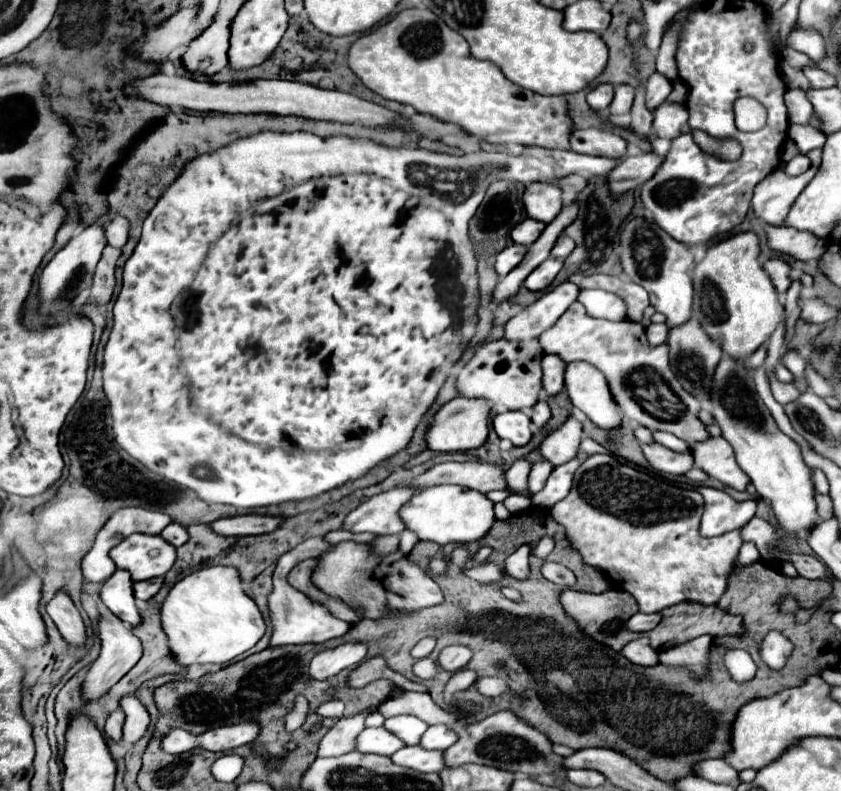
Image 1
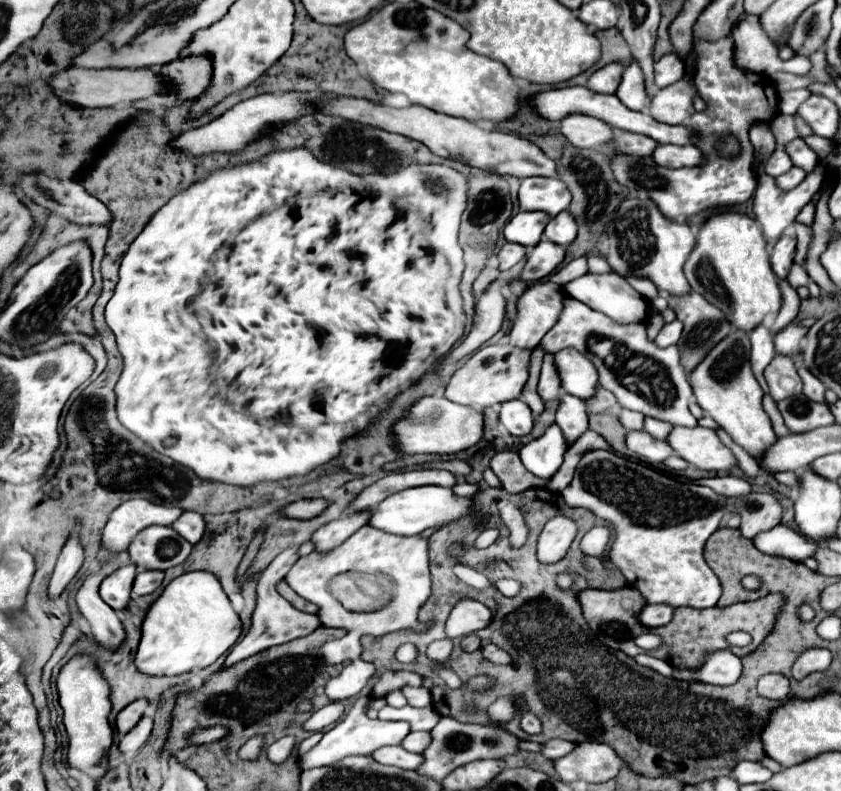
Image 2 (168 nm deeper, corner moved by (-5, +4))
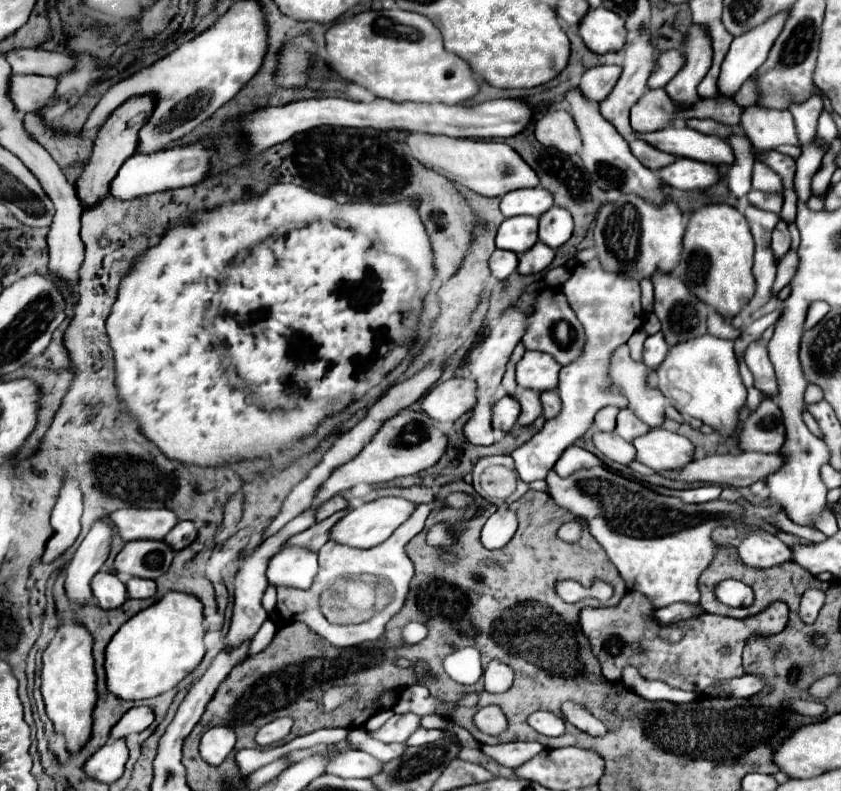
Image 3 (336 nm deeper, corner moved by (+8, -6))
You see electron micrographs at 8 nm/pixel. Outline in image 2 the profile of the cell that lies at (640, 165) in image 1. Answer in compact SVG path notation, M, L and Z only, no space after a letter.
M658 145L658 149L652 153L656 165L660 167L694 167L702 165L702 151L696 145Z

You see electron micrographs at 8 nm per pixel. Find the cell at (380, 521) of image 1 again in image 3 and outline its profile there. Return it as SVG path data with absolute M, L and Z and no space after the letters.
M285 547L275 555L267 569L269 583L305 589L317 575L317 553L307 547Z

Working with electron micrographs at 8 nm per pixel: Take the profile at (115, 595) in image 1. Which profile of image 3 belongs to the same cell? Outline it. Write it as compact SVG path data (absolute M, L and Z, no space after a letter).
M97 573L91 581L91 591L95 605L101 609L115 609L121 607L127 599L125 583L115 573Z

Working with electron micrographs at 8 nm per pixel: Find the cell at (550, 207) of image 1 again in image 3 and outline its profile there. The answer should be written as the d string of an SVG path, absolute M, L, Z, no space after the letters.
M517 189L501 197L501 213L505 217L531 215L541 217L545 211L553 207L553 195L545 189Z

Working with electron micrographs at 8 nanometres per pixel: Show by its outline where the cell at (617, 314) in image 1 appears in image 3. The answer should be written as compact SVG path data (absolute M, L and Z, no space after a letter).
M597 259L589 263L579 263L571 271L571 277L561 287L561 291L567 297L567 303L575 311L577 319L583 323L589 341L585 345L581 359L561 369L561 383L557 387L557 393L563 401L563 411L557 415L557 419L547 421L543 429L537 435L533 435L531 441L527 441L525 445L517 447L511 453L511 457L515 459L515 471L525 483L545 479L547 473L553 469L555 461L561 457L561 453L593 425L597 411L601 411L607 405L619 409L625 407L625 399L621 399L621 395L617 395L617 391L609 387L607 363L609 363L609 355L619 345L627 343L629 337L637 329L641 329L645 319L639 303L639 283L635 279L625 279L621 275L601 271Z

